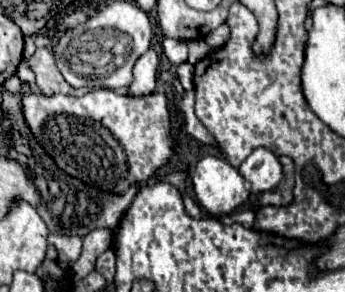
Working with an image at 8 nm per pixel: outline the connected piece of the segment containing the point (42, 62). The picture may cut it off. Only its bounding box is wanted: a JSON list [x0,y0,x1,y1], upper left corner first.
[22,47,86,95]

